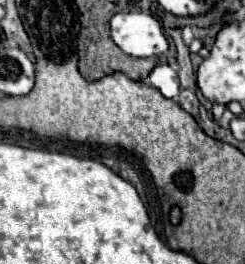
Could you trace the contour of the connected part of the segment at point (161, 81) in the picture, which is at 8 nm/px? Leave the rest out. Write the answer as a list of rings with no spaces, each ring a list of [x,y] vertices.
[[[156,66],[150,72],[150,84],[164,96],[164,98],[176,98],[180,94],[180,82],[178,72],[170,66]]]

